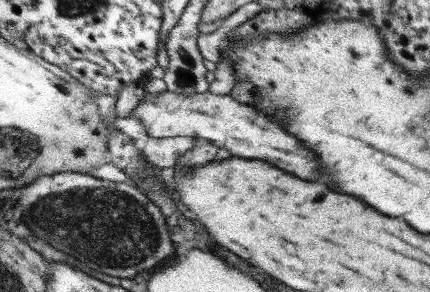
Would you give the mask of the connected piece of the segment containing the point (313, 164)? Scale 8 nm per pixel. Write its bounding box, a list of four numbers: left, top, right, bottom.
[130,89,319,180]

